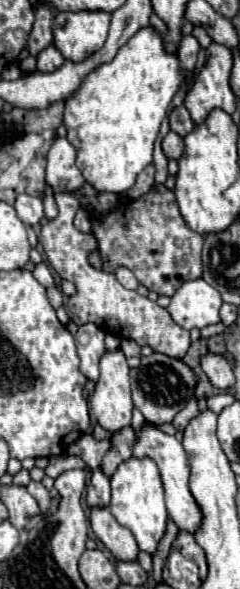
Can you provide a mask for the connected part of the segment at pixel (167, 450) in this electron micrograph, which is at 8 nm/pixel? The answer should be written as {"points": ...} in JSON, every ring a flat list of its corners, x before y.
{"points":[[145,422,141,426,141,430,135,430,133,456,137,456,137,458,149,456,149,458,155,460,155,464,157,464,157,468,161,472,163,490,165,490,165,504,167,504,169,516,179,526,179,530,195,532,199,528,199,524,201,524,201,510,199,510,195,498,191,496,191,490,189,490,189,462,187,462,187,454,183,450,181,442,175,436,165,434,159,426]]}

